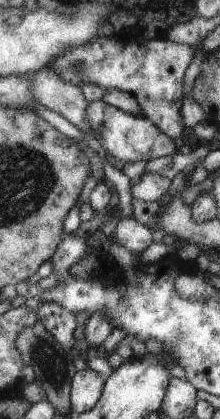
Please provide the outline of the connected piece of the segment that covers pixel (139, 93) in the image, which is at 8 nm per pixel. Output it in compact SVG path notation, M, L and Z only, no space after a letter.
M102 23L97 30L98 37L92 44L86 43L66 49L56 55L48 64L58 78L81 87L91 82L104 91L118 89L134 96L144 116L158 127L161 133L171 139L182 134L184 124L180 114L182 106L182 76L192 58L192 45L175 43L160 35L160 52L150 52L150 44L141 41L142 46L124 42L121 33L115 33L110 23Z

